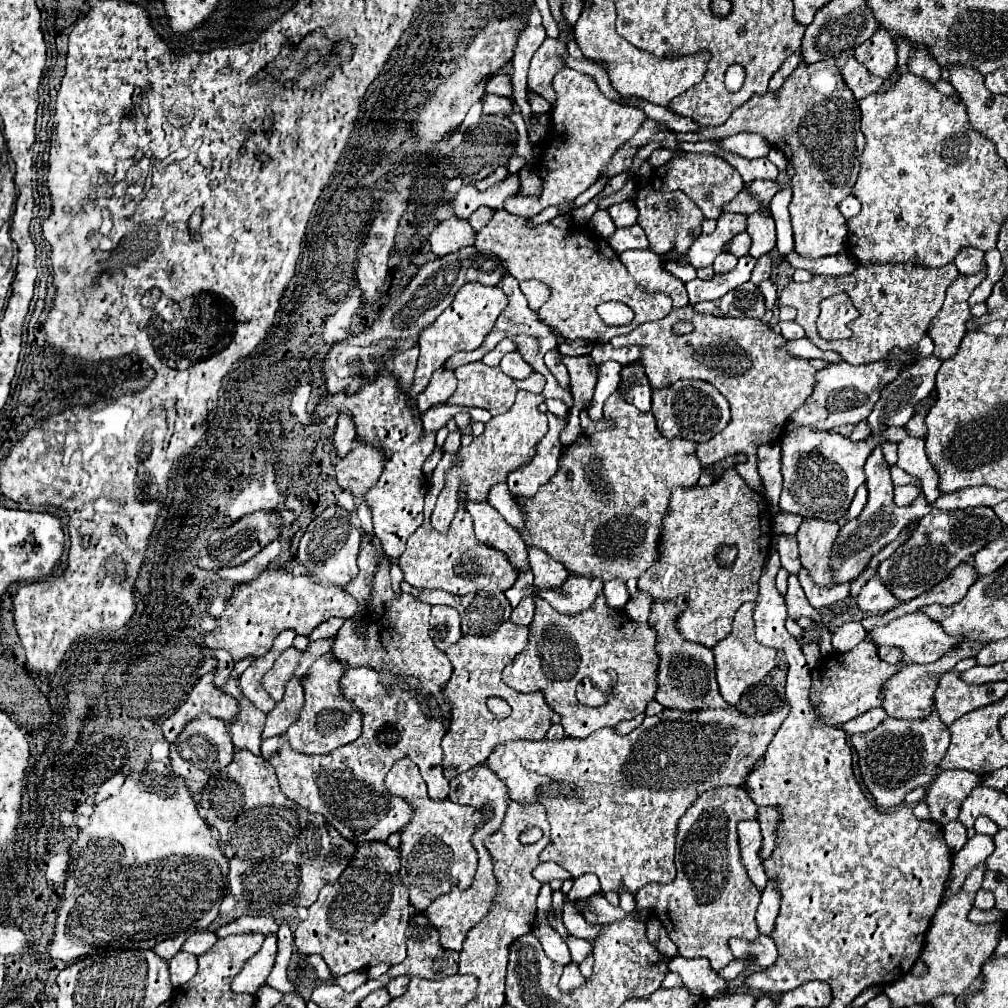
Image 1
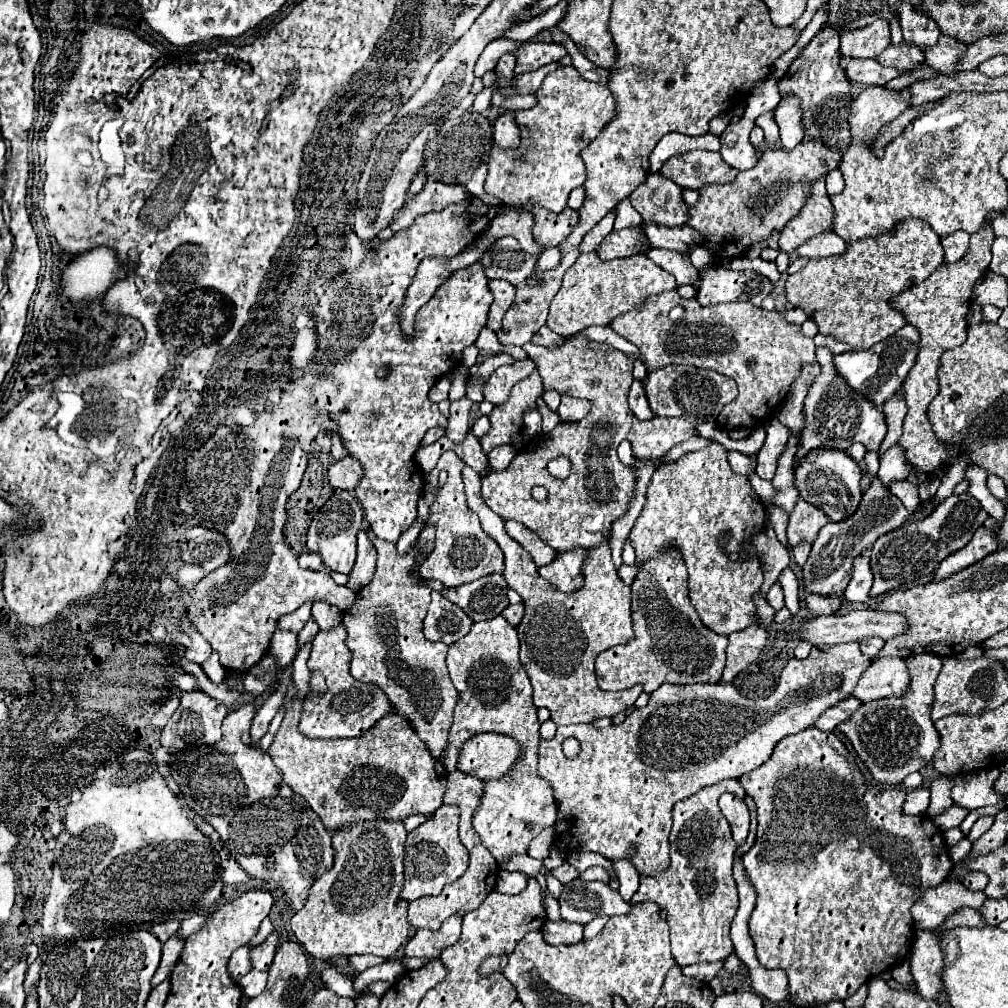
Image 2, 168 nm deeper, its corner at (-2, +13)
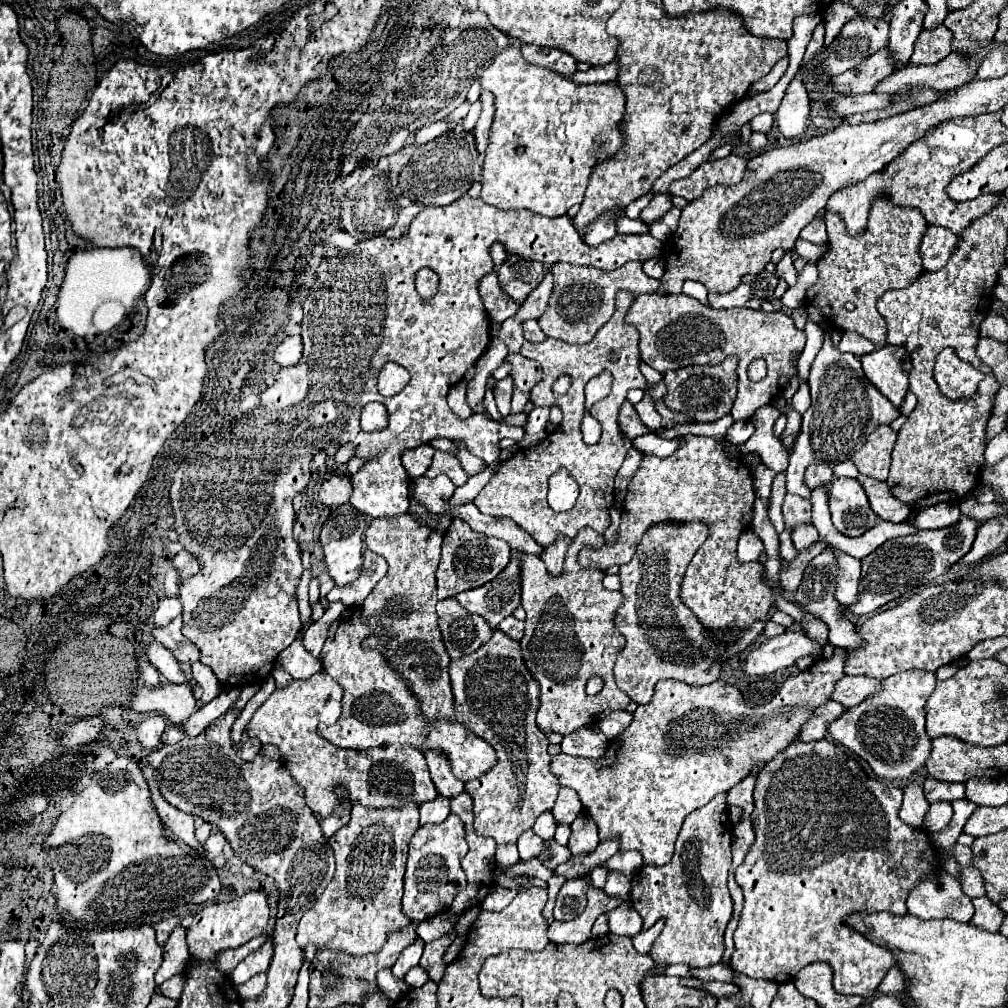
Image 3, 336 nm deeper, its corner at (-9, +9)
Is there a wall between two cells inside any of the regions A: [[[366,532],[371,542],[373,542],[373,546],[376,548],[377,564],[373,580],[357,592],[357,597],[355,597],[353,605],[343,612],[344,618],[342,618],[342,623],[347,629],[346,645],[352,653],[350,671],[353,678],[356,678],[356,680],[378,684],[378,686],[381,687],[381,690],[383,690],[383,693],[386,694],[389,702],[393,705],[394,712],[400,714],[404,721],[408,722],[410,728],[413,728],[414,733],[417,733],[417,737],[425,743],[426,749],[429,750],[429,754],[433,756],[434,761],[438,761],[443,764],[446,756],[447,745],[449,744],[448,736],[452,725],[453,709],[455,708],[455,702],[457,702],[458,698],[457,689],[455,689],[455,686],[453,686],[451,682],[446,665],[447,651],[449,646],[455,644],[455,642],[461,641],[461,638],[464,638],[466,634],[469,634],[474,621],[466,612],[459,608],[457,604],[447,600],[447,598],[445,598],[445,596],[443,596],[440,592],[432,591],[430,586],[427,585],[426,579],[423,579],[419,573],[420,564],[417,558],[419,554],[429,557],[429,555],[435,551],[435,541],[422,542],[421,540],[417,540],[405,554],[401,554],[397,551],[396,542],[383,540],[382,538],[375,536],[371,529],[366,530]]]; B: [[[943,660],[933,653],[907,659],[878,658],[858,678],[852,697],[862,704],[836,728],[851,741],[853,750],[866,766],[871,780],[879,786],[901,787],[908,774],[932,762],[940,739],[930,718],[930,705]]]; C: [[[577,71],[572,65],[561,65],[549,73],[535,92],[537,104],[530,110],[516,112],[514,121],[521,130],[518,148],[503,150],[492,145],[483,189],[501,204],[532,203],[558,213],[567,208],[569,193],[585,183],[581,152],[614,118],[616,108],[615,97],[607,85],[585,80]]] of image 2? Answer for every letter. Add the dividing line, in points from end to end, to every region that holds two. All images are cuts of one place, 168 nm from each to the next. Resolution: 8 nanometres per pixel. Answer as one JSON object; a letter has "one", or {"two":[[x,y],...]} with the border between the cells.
{"A":{"two":[[432,591],[429,594],[430,602],[422,632],[428,639],[441,641],[447,647]]},"B":{"two":[[906,659],[905,669],[909,676],[906,690],[901,694],[886,695],[862,703]]},"C":"one"}

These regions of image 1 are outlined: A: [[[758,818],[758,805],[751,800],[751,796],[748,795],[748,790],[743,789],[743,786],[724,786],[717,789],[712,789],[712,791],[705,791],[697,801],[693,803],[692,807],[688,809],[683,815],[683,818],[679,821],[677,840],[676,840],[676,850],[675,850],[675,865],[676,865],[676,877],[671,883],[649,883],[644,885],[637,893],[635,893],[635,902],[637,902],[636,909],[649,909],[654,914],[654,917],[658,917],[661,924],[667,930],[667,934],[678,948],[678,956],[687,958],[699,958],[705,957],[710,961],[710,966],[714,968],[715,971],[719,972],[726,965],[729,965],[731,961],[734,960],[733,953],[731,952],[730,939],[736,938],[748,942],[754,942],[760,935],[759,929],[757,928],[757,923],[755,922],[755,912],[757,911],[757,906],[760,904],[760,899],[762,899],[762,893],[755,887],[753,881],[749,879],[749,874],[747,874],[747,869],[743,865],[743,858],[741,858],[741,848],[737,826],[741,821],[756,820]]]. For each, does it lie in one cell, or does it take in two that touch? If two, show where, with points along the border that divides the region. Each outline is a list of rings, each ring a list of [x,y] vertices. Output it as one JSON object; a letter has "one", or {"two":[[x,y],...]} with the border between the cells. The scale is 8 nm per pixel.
{"A":"one"}

